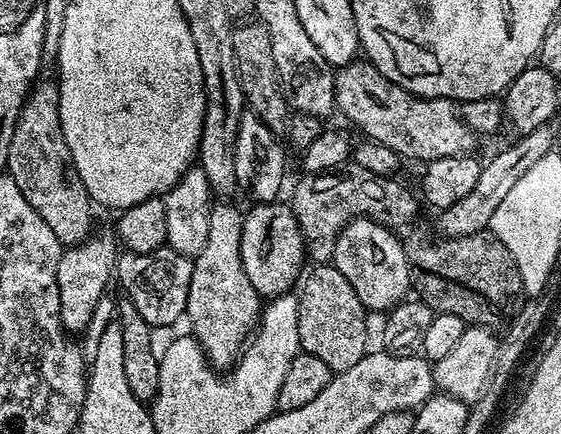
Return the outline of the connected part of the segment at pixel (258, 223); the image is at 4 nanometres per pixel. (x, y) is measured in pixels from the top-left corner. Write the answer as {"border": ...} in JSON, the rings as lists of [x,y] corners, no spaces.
{"border":[[[282,200],[252,204],[252,209],[243,213],[241,227],[240,257],[249,277],[249,282],[263,299],[272,299],[286,294],[290,285],[300,280],[304,272],[305,246],[299,224],[290,204]]]}

